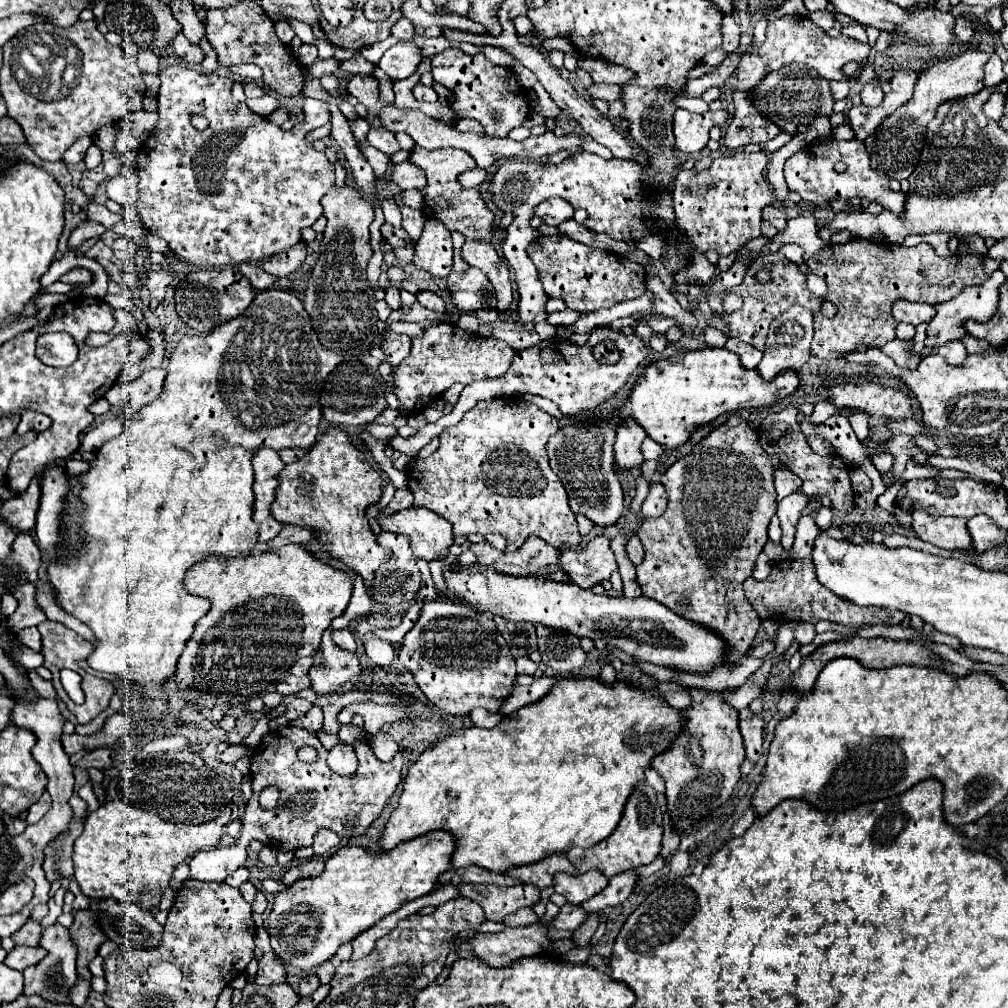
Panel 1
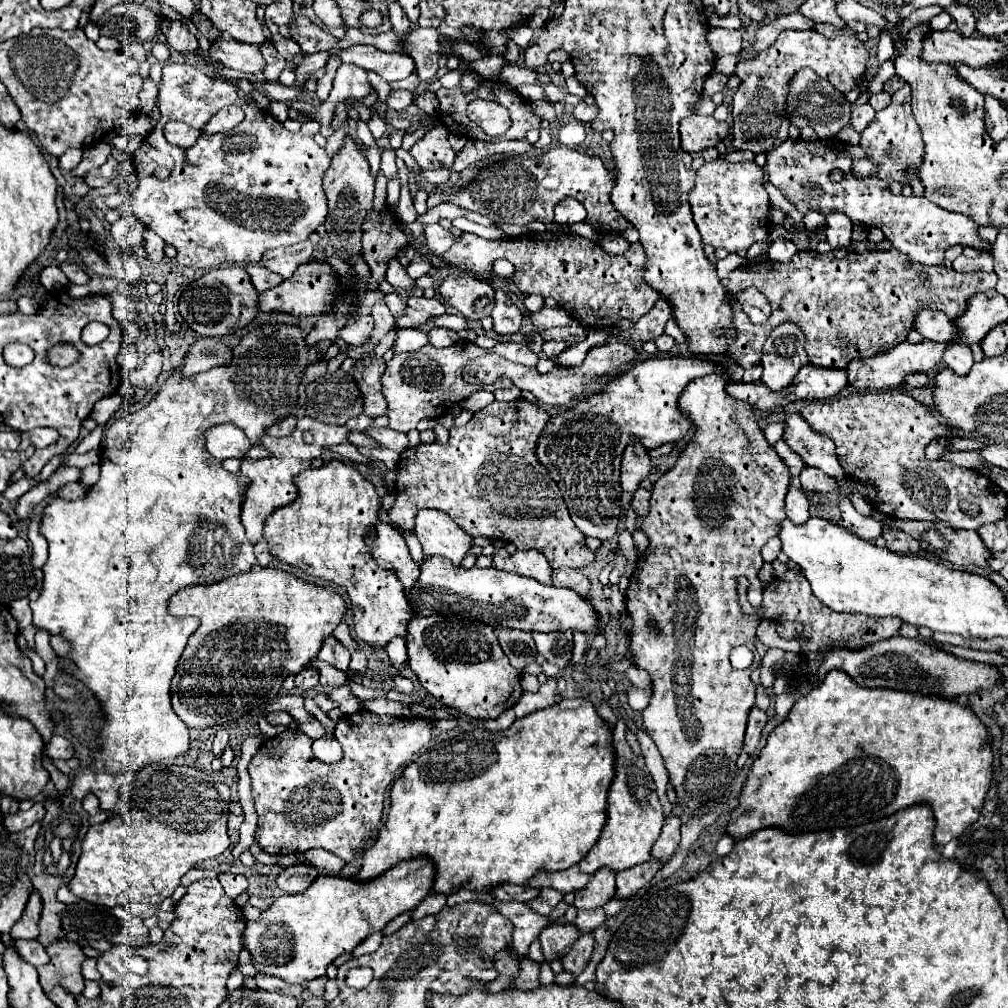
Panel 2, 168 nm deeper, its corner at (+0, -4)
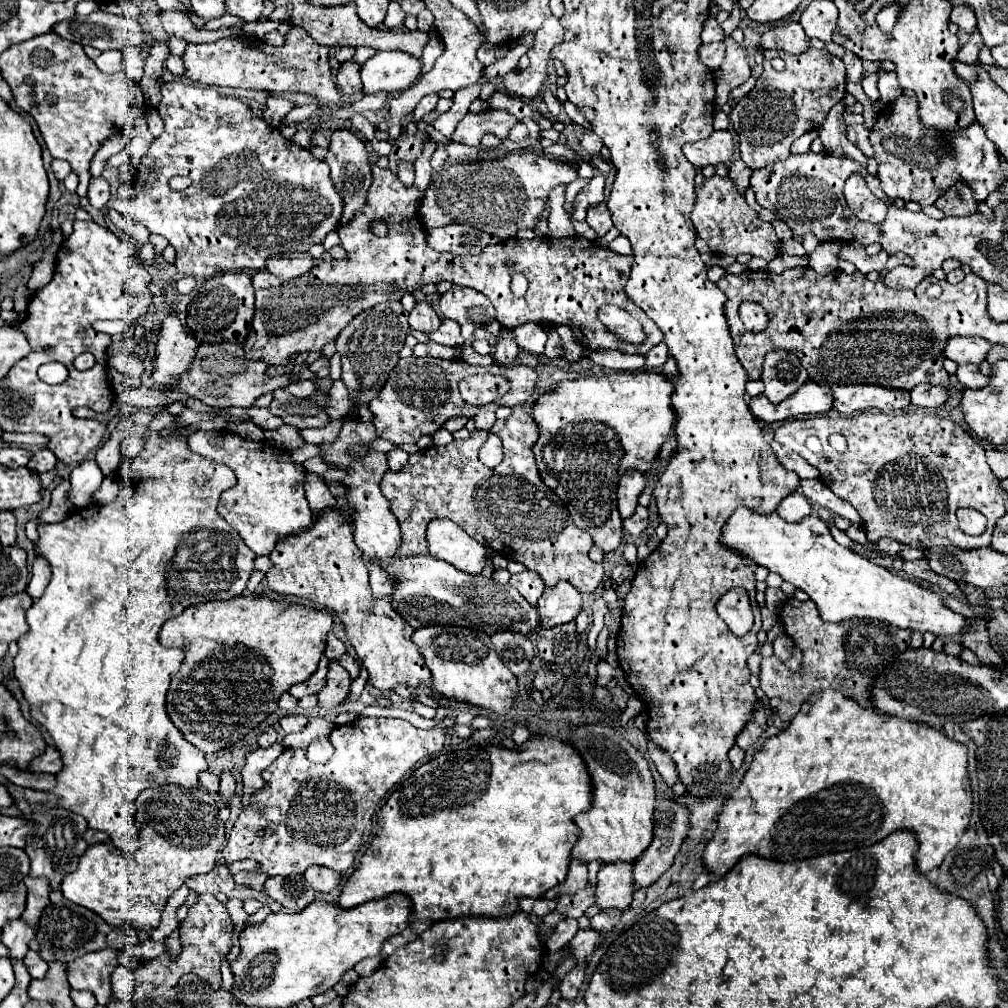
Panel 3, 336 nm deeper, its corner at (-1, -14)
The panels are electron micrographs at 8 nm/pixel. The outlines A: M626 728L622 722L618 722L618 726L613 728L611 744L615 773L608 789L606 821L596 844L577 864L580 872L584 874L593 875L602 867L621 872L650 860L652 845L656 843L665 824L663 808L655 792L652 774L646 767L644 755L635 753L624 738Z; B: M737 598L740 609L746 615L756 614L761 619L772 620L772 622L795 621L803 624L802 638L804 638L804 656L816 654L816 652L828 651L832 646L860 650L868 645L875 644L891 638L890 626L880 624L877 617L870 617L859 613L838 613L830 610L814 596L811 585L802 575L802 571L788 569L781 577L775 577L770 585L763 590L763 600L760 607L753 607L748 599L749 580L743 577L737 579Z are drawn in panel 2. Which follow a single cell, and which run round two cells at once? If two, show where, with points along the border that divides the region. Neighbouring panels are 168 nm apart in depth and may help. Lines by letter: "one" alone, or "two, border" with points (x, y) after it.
A: one
B: one

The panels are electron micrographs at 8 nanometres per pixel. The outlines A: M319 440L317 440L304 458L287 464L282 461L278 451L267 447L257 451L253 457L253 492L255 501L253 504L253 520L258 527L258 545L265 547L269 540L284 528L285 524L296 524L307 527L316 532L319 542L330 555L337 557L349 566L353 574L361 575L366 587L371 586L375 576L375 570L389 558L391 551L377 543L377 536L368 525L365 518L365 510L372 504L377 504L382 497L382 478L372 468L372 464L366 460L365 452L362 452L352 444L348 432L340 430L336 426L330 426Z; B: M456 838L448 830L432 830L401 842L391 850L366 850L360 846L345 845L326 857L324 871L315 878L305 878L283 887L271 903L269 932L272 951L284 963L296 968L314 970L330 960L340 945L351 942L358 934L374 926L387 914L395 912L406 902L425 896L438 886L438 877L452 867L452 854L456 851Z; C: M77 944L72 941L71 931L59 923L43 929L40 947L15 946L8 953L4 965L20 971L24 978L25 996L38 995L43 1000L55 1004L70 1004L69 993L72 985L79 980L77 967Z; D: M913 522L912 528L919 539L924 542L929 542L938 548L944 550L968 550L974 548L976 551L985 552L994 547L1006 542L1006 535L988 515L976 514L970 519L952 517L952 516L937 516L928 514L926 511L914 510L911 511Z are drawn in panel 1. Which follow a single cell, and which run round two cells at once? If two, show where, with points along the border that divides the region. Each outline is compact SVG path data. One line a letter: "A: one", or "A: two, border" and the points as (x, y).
A: two, border (284, 464), (274, 477), (276, 487), (270, 504), (271, 515), (284, 525)
B: one
C: two, border (40, 947), (46, 953), (45, 955), (34, 965), (26, 967), (21, 971)
D: two, border (967, 519), (967, 532), (973, 547)

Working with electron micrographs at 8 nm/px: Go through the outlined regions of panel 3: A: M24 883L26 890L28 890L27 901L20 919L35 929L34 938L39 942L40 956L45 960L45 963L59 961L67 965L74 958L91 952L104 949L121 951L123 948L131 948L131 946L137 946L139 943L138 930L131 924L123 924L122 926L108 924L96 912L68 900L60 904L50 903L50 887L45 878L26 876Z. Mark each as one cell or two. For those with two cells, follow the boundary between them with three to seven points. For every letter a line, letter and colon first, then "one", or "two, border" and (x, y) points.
A: two, border (50, 903), (40, 914), (37, 930)

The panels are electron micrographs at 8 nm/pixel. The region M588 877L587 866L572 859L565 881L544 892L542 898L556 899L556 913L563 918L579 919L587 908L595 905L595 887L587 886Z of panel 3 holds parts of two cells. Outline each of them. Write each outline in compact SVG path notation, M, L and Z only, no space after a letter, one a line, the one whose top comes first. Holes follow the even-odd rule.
M572 859L565 881L562 882L562 884L558 884L558 886L554 886L554 888L550 888L547 892L544 892L542 898L551 900L569 894L576 894L578 890L587 887L588 877L589 870L587 870L587 866L582 865L578 860Z
M587 886L578 890L576 894L556 898L556 913L562 915L563 918L581 918L587 908L595 905L594 892L595 887Z

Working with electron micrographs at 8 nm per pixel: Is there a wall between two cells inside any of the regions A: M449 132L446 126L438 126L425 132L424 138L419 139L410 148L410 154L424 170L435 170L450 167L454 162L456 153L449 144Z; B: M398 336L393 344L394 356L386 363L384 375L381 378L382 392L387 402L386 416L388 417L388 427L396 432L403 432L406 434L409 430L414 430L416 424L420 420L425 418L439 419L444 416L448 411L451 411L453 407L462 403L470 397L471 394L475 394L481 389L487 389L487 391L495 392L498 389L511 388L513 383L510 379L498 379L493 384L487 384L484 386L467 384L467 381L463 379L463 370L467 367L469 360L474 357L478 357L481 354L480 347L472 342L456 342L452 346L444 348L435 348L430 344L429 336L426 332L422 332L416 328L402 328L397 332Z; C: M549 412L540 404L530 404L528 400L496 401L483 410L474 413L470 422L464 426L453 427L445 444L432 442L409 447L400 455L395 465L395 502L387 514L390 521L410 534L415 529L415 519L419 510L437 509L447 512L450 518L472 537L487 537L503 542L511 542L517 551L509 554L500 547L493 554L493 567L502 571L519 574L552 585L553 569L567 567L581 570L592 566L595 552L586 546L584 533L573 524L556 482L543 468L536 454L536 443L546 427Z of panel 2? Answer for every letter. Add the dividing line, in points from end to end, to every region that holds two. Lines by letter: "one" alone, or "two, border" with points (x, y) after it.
A: one
B: two, border (429, 343), (425, 343), (413, 350), (394, 353)
C: two, border (517, 551), (531, 548), (537, 549), (545, 557), (547, 564), (552, 569)

